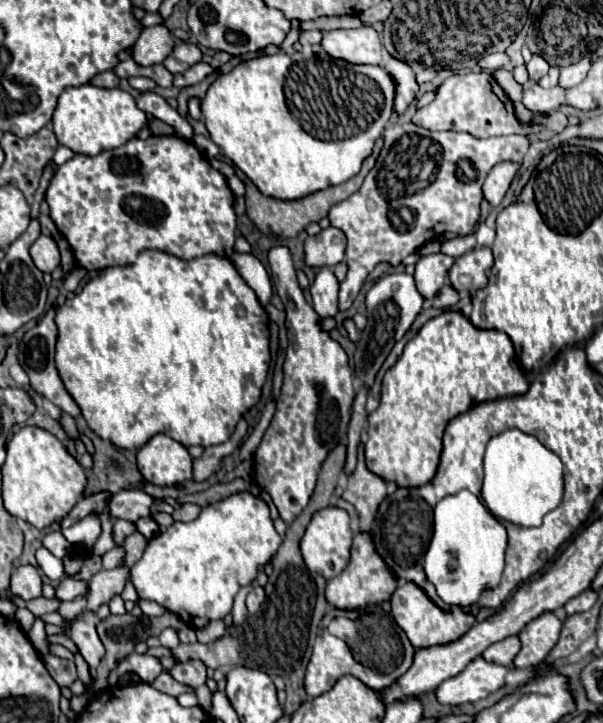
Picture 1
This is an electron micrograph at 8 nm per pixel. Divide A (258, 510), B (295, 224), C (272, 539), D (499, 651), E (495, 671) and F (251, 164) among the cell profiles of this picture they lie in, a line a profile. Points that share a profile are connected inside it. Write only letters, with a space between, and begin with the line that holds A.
A C
B
D
E
F

